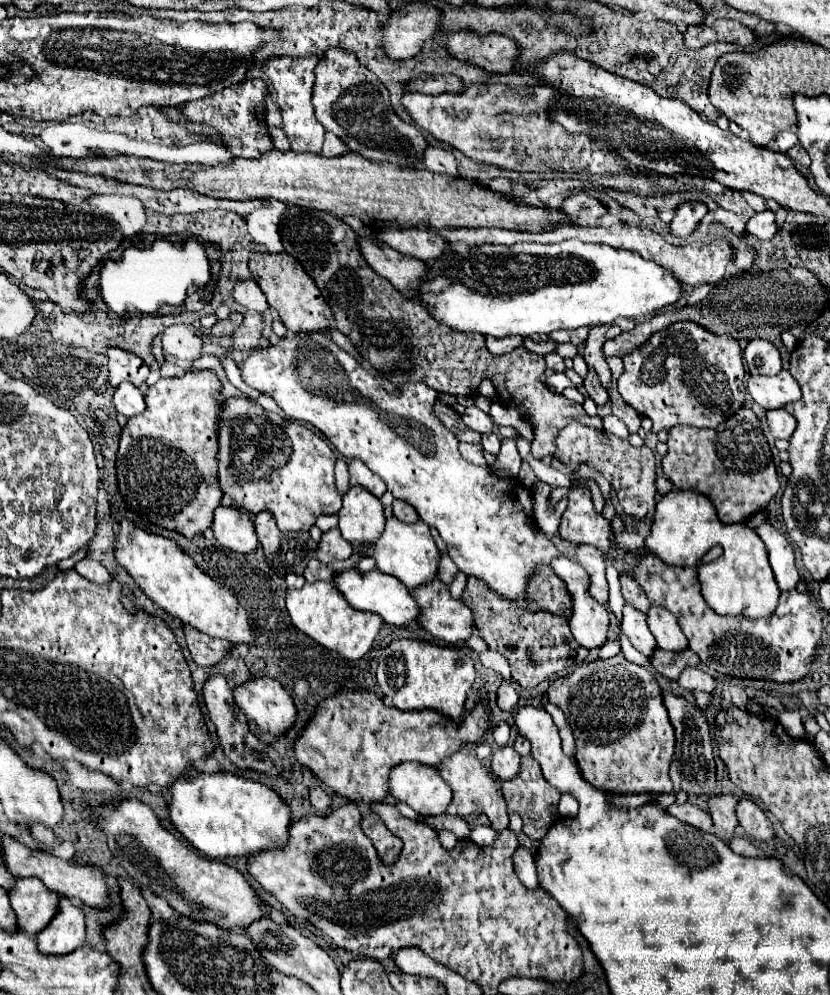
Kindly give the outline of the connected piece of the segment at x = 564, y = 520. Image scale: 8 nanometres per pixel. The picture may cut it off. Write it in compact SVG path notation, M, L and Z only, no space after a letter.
M565 488L559 490L559 492L565 492L567 496L567 510L563 512L561 516L561 524L559 524L559 534L561 538L569 540L571 544L589 544L589 546L595 546L599 550L607 550L611 548L611 528L609 528L609 522L595 510L593 506L593 494L589 488L577 488L577 490L571 490L567 492Z

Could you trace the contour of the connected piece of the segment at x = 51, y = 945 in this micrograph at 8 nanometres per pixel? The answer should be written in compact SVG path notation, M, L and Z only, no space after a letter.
M69 898L61 900L59 912L51 924L35 934L41 954L61 956L73 952L85 942L85 916L83 910L73 906Z

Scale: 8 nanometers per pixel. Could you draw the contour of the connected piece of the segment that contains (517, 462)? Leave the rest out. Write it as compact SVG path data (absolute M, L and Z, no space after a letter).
M505 438L501 442L501 450L495 456L495 462L489 466L489 470L493 476L499 476L499 478L517 478L521 464L523 464L523 460L515 448L515 440Z

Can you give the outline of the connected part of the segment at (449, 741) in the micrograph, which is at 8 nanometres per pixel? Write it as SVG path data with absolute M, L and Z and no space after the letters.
M343 690L319 702L315 714L295 740L293 750L299 764L309 768L325 786L359 804L359 810L363 812L363 832L373 840L383 862L391 864L401 852L401 840L369 812L371 802L381 802L389 794L389 768L407 760L435 766L457 752L461 744L479 742L491 726L489 722L491 712L483 706L477 706L459 720L459 724L451 724L451 720L443 720L443 716L435 716L435 712L399 712L397 708L383 704L383 700L369 690Z

